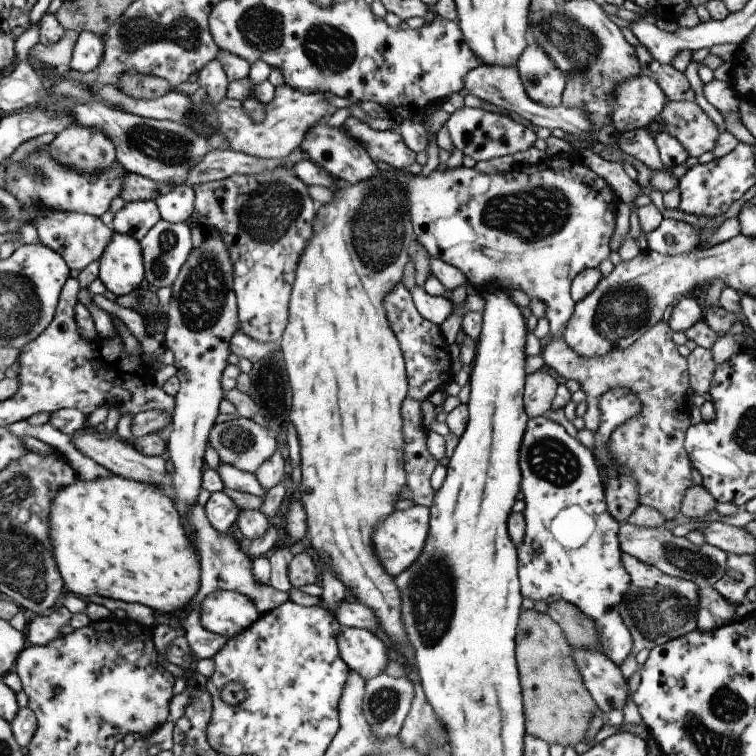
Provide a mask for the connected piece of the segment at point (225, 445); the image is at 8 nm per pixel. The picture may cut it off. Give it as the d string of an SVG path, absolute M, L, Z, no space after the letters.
M243 417L223 424L215 423L209 433L208 441L208 447L218 451L218 456L223 464L254 474L270 456L273 456L277 449L277 443L270 431L268 432L265 428L254 423L252 419L244 419Z

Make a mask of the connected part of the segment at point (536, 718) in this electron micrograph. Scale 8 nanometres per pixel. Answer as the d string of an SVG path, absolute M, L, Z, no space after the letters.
M522 610L515 635L515 658L522 688L525 733L549 746L572 746L583 741L584 732L598 709L574 665L572 646L560 626L548 614Z

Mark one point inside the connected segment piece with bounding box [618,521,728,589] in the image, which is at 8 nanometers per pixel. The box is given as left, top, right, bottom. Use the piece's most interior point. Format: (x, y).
(656, 546)

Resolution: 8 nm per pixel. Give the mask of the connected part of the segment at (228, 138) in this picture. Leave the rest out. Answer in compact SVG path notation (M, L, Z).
M281 85L275 88L274 99L263 106L265 118L262 122L255 122L244 109L242 103L233 99L223 99L220 103L212 103L204 91L199 90L190 96L191 108L186 114L186 121L182 124L188 129L197 132L203 138L209 138L213 135L221 135L227 143L227 149L230 151L239 151L246 155L254 156L263 160L281 160L286 159L288 155L302 145L306 132L317 124L326 114L329 103L322 93L302 93L289 85Z

